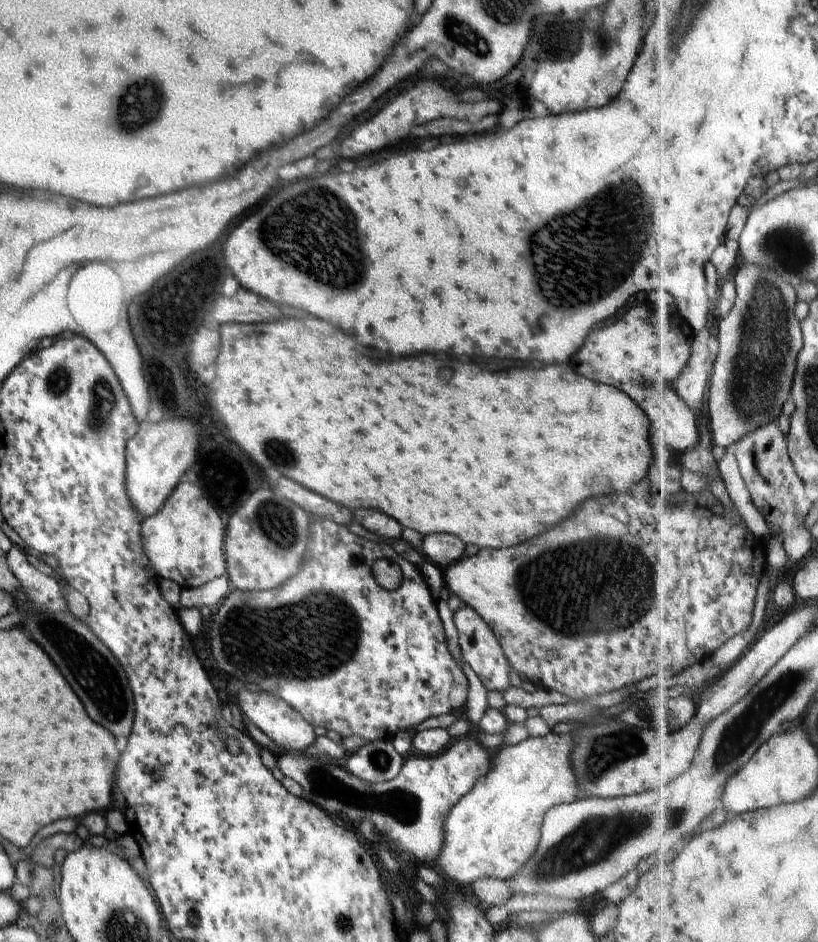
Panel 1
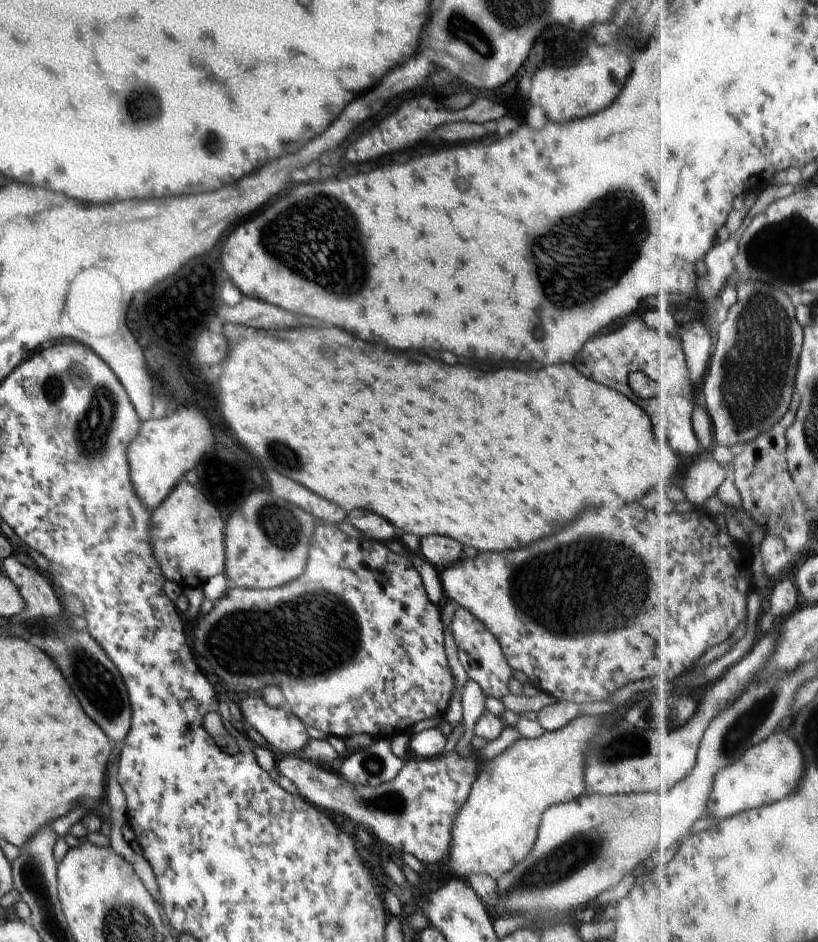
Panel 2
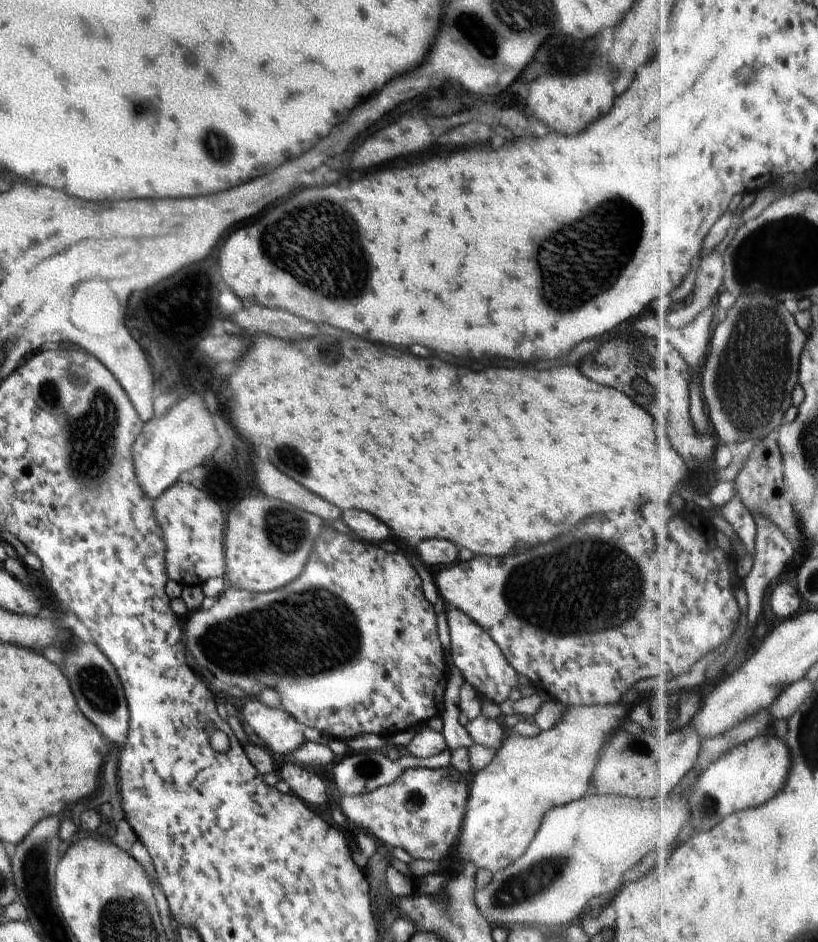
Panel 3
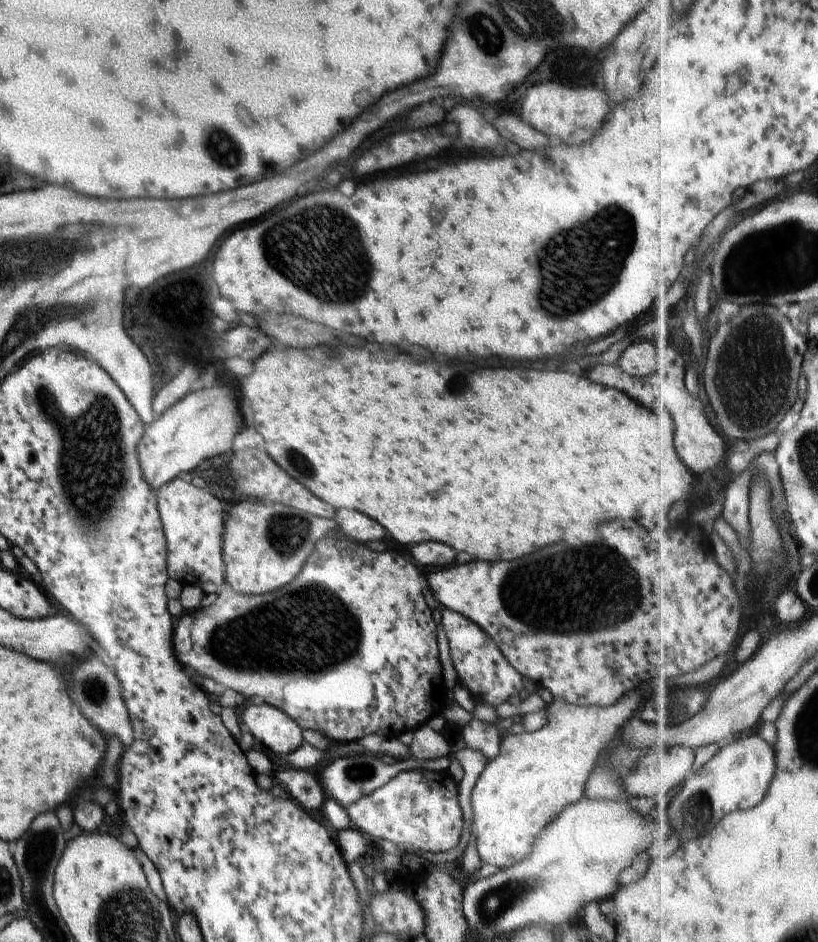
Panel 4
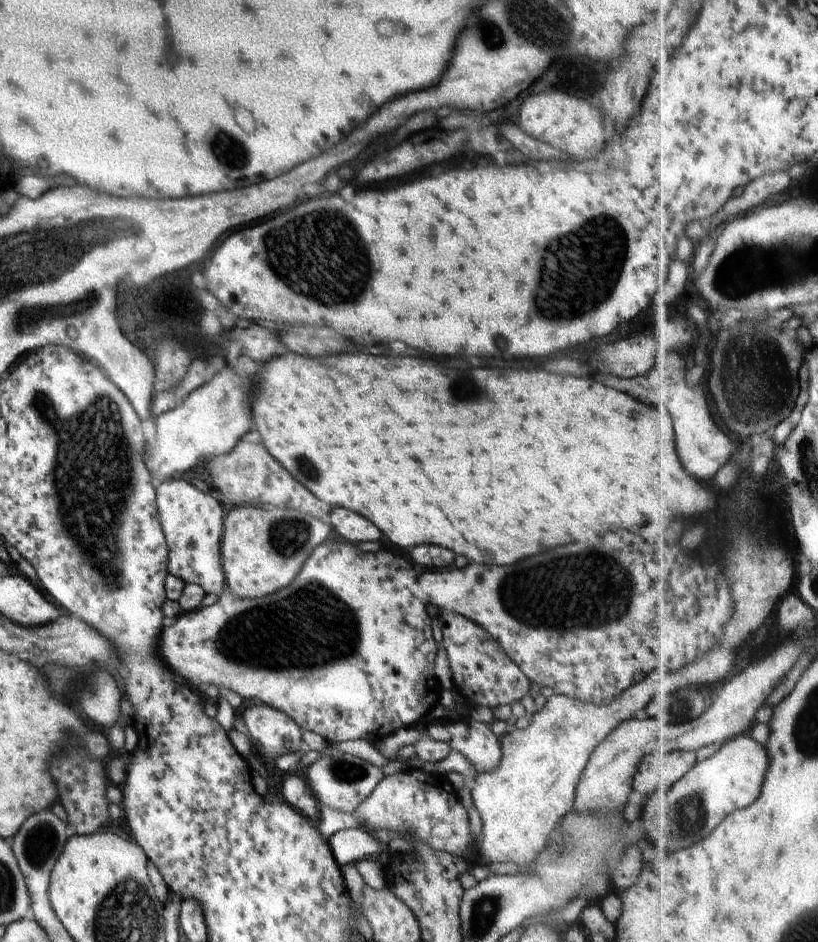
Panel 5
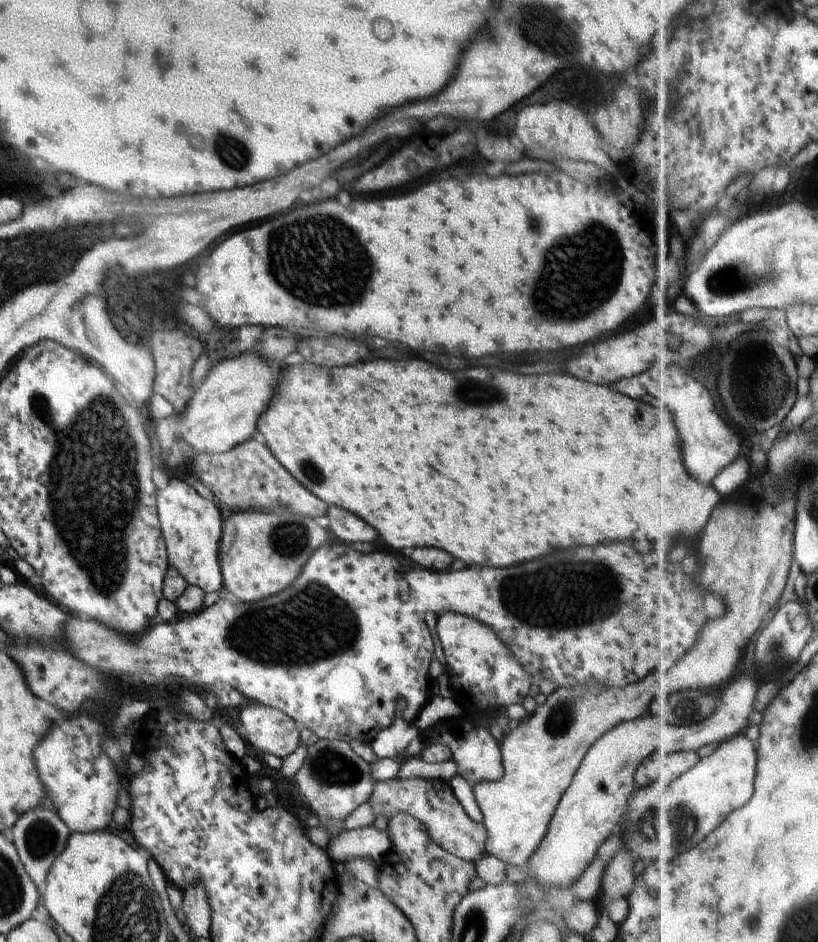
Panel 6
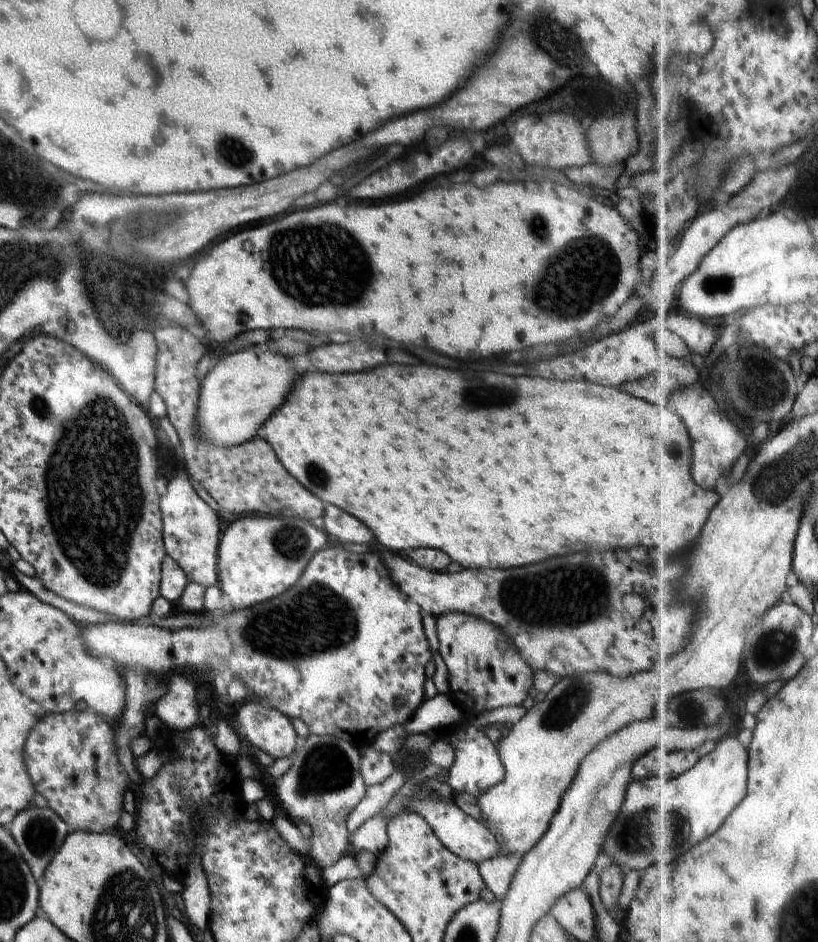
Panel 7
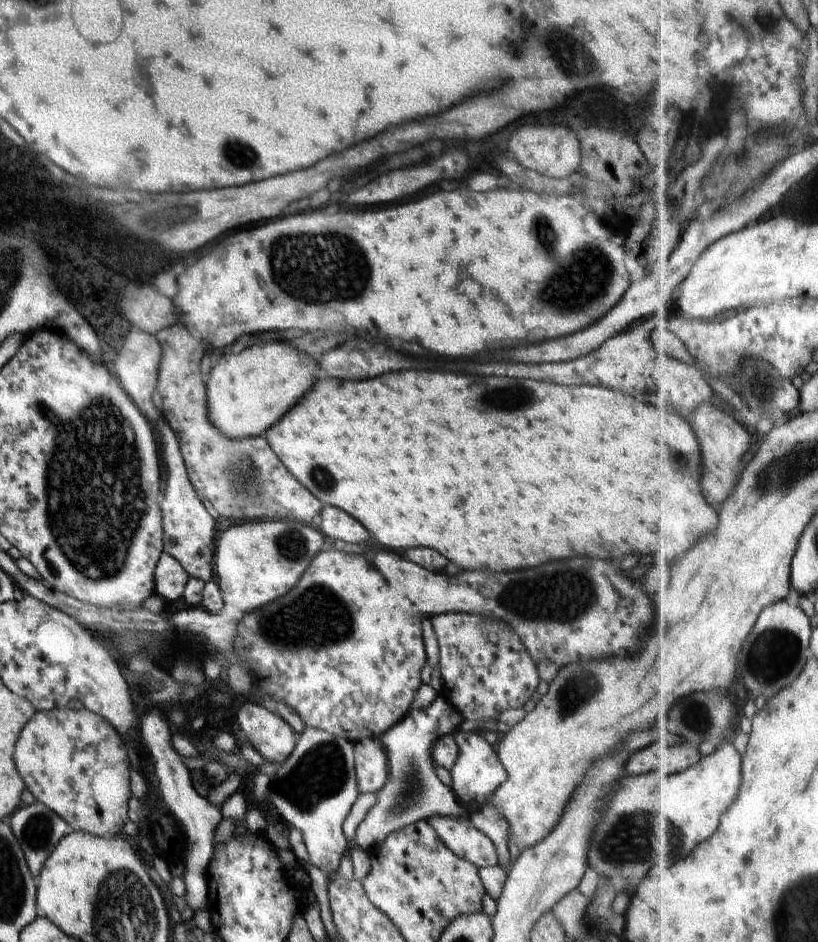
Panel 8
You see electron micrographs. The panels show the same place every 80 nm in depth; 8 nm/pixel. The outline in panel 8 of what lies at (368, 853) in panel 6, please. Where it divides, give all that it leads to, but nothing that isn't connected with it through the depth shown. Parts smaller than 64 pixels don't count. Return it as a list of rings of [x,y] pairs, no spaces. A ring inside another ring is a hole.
[[[440,693],[431,705],[422,710],[411,708],[400,722],[396,722],[391,729],[379,736],[378,740],[387,756],[387,779],[375,794],[374,806],[358,825],[352,845],[367,851],[374,845],[381,845],[391,832],[420,819],[427,822],[433,816],[459,819],[470,817],[470,810],[460,804],[455,792],[444,785],[434,773],[436,765],[431,757],[431,748],[435,741],[458,730],[461,722],[463,718],[460,713]]]

